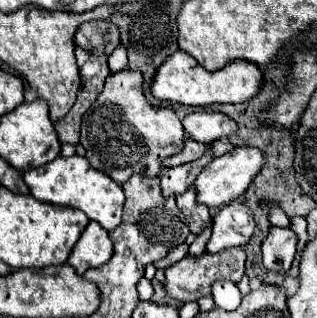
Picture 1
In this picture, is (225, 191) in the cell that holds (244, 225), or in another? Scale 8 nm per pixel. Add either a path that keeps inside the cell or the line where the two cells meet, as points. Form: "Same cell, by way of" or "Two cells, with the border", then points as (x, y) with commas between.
Two cells, with the border (219, 208), (229, 205), (231, 202), (240, 200)

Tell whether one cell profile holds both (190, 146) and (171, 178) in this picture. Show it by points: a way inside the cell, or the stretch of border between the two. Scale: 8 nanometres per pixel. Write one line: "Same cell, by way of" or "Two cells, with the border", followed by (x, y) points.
Two cells, with the border (163, 168), (171, 169), (172, 167), (196, 161), (206, 152), (208, 147)

